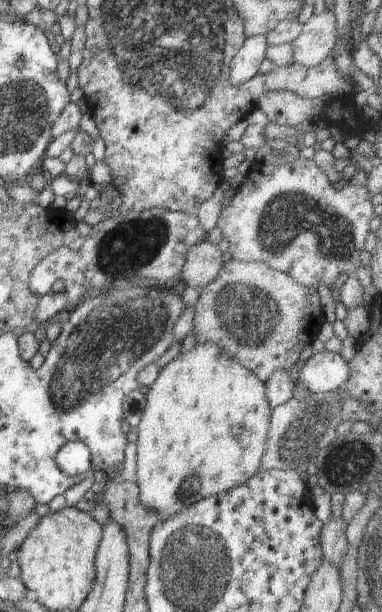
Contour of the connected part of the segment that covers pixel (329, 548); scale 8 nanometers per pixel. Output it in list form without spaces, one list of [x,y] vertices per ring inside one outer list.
[[[342,517],[333,518],[328,524],[323,524],[322,534],[320,534],[323,560],[328,564],[334,564],[337,569],[347,552],[346,528],[347,524]]]

